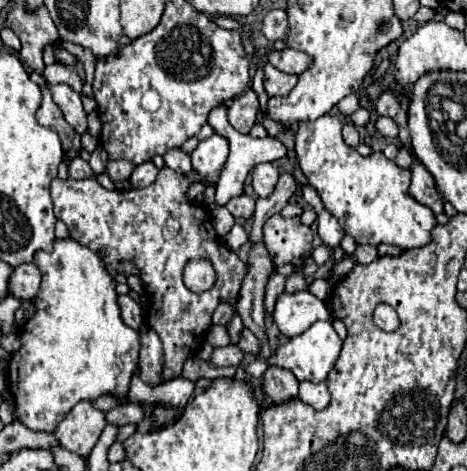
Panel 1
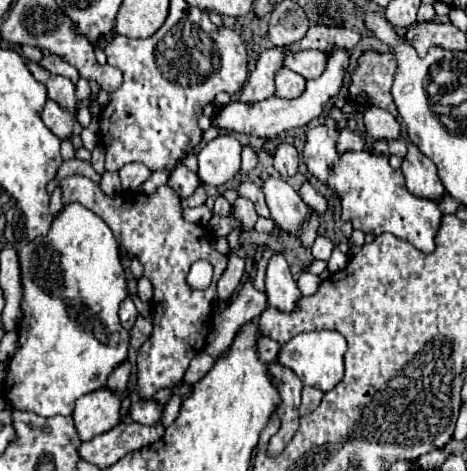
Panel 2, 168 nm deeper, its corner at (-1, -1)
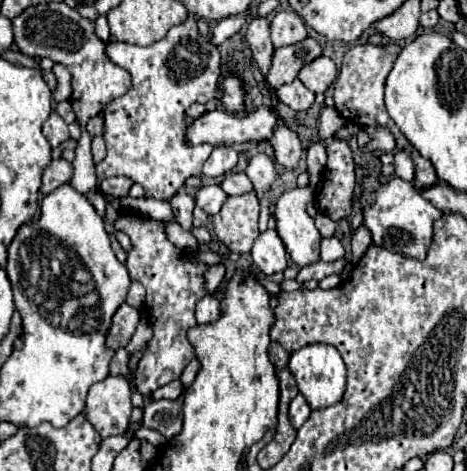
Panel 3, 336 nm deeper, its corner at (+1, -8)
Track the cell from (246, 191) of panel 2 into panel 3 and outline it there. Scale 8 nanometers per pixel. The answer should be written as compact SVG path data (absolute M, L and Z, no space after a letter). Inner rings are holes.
M231 172L231 174L227 174L227 176L221 180L219 186L225 190L225 194L231 194L231 196L249 192L249 190L253 188L251 180L249 180L243 172Z

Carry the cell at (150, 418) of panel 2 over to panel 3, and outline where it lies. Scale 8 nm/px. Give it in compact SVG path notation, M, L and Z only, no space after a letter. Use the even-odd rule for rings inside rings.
M151 400L143 410L143 426L161 432L167 440L177 436L183 426L183 412L177 400Z

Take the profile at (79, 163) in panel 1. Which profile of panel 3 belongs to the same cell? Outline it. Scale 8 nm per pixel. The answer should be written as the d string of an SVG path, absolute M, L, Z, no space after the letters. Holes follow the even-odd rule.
M63 158L51 160L51 164L43 170L41 194L49 194L53 188L69 182L71 176L73 176L73 166L67 160L63 160Z

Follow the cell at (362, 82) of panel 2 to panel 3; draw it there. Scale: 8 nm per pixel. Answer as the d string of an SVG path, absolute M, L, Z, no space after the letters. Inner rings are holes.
M357 44L353 48L349 48L349 52L343 56L343 64L341 64L341 72L333 84L335 88L335 108L337 112L349 122L353 120L357 126L361 128L367 128L367 126L383 126L385 130L389 130L393 136L395 136L395 142L397 142L397 148L411 154L415 166L417 166L417 172L415 172L415 186L417 188L427 188L431 184L437 184L439 178L435 174L435 168L431 164L431 160L423 158L411 144L409 140L401 134L401 130L395 126L395 122L389 118L387 110L385 110L385 104L383 104L383 88L385 88L385 80L387 80L387 74L391 72L393 68L393 62L397 60L401 52L401 46L397 44Z

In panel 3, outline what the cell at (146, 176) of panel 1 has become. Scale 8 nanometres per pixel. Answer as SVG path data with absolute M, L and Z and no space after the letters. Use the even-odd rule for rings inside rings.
M115 176L115 178L107 178L107 180L101 180L99 184L99 192L103 196L113 196L113 198L121 198L121 196L127 196L129 194L129 188L133 186L133 182L129 178L123 178L123 176Z

